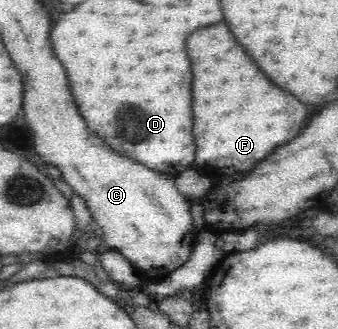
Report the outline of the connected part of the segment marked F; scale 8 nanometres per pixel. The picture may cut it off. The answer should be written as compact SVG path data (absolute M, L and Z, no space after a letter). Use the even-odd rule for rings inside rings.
M224 20L194 30L188 36L188 56L194 72L192 110L194 110L194 136L198 144L196 164L200 168L216 176L230 176L234 172L252 170L256 164L260 164L260 160L266 160L278 146L288 144L292 138L296 138L302 132L304 122L308 118L308 108L300 104L296 98L292 98L290 94L282 92L260 72L260 68L256 68L256 62L244 52L244 48L232 36Z

